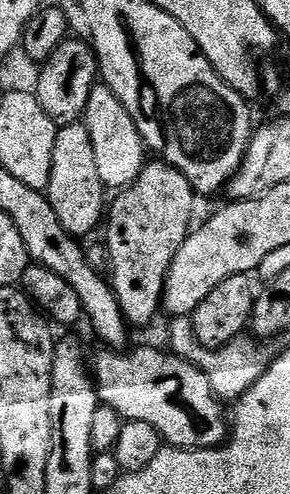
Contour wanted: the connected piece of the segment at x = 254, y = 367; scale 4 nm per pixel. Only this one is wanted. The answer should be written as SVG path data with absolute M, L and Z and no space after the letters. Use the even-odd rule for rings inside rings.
M189 317L174 318L171 323L169 349L178 357L188 360L193 366L200 368L204 372L204 376L208 376L217 398L245 399L246 393L264 376L270 366L272 354L262 347L265 345L261 341L255 340L253 337L236 338L219 350L205 350L200 343L194 341L194 323Z

